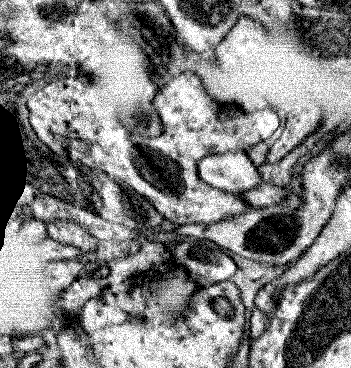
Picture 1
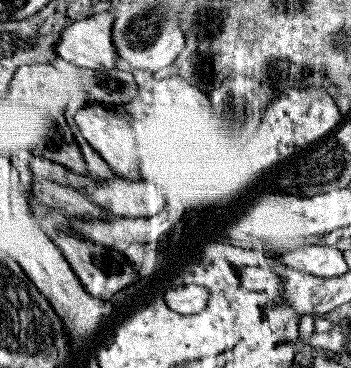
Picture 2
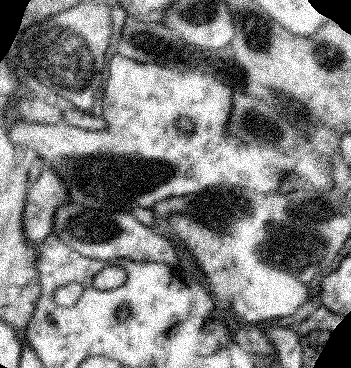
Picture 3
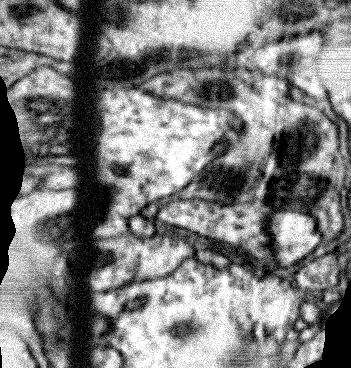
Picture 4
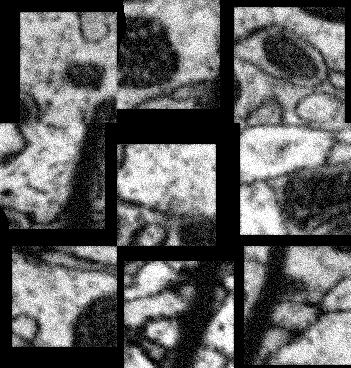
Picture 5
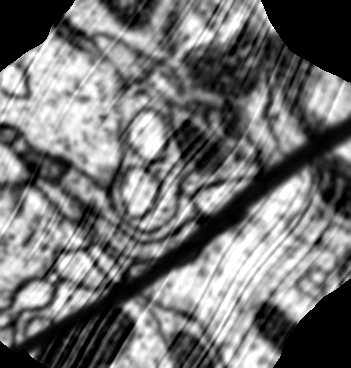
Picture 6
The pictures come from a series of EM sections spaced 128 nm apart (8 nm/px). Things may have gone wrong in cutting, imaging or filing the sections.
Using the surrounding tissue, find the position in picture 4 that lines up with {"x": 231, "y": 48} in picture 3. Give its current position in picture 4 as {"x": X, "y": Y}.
{"x": 122, "y": 50}

